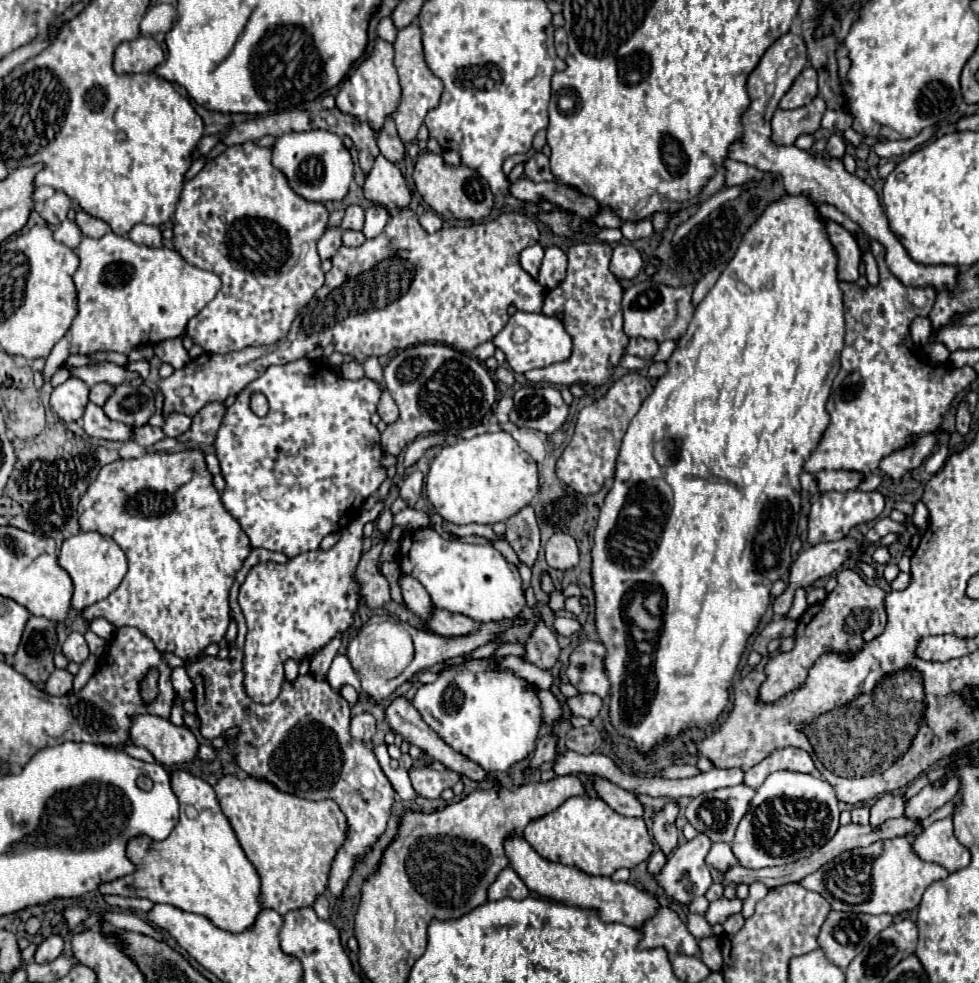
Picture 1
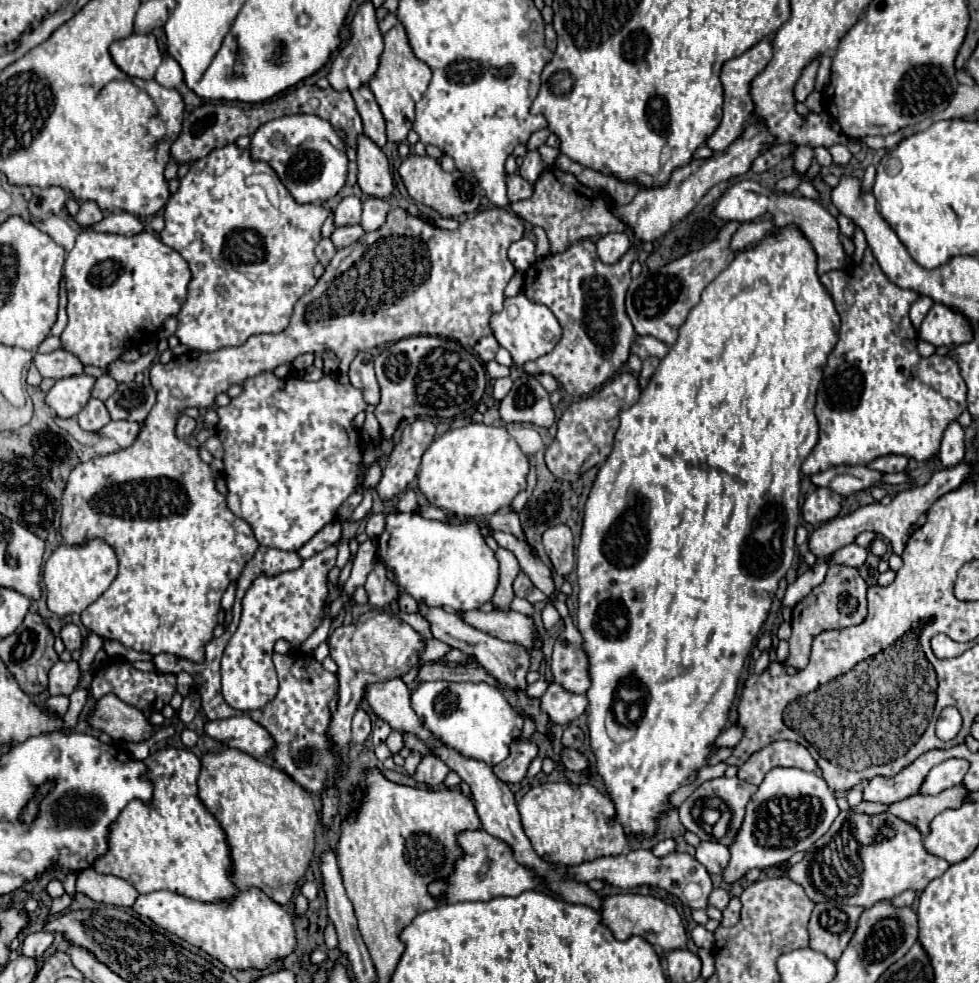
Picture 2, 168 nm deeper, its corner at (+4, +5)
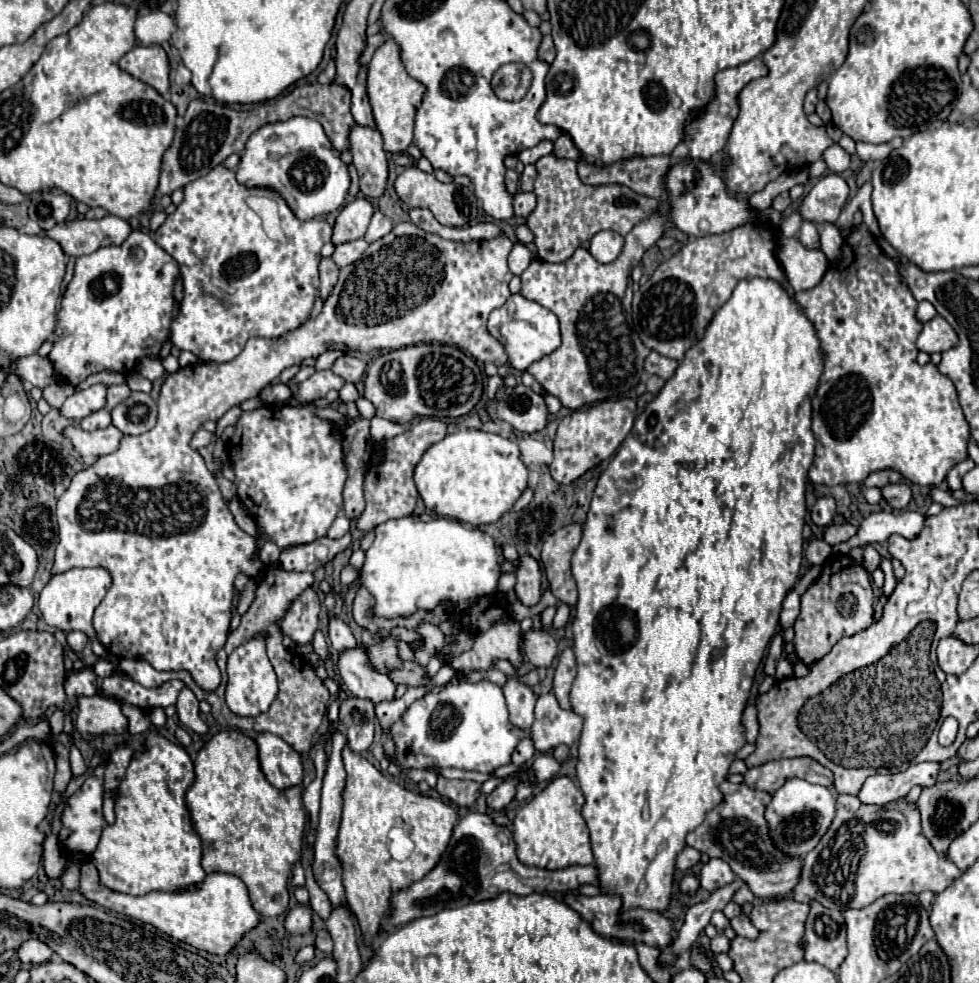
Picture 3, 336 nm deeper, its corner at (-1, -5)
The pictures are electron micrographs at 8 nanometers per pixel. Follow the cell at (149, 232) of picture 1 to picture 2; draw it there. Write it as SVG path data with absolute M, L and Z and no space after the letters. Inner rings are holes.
M111 212L101 222L89 226L95 232L109 232L109 234L121 234L121 236L135 236L143 230L143 224L139 218L135 218L129 212Z

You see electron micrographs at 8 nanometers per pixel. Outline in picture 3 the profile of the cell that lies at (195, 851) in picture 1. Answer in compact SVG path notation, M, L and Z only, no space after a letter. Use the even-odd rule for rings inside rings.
M150 732L148 750L134 754L126 774L118 786L120 796L116 798L116 824L102 830L98 850L92 856L98 868L100 882L116 892L146 896L148 892L180 892L196 890L204 882L206 872L202 868L202 840L194 830L190 810L186 806L186 792L194 784L194 764L182 746L176 746L162 738L158 732Z

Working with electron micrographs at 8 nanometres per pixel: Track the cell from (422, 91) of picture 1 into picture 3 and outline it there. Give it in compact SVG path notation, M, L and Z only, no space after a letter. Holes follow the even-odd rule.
M388 38L376 50L376 54L368 64L368 96L374 110L376 126L384 138L386 152L400 154L400 152L406 152L406 148L412 144L414 116L424 100L424 94L426 94L426 86L408 76L400 58L400 46L392 38Z

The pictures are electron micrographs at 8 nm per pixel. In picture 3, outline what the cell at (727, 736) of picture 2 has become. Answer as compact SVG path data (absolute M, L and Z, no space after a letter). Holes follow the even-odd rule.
M752 704L746 708L742 724L744 724L744 730L746 730L746 740L750 744L756 744L756 738L758 738L758 720L756 720L756 710L754 710Z

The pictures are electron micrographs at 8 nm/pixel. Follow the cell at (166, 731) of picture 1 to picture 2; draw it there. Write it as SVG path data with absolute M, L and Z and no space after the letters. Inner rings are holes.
M109 694L95 700L89 714L89 726L109 734L113 740L139 742L153 734L153 726L147 722L141 710L125 704L121 698Z

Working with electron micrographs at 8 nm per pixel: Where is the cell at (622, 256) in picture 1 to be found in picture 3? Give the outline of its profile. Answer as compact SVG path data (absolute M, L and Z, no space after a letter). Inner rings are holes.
M602 230L590 240L590 254L602 264L614 262L620 256L622 248L624 248L624 238L618 232Z

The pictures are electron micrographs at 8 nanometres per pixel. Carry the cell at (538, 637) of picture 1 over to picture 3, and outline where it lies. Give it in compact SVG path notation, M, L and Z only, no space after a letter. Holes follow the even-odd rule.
M508 676L506 684L502 686L508 710L510 710L510 722L522 730L530 730L534 722L534 704L536 696L530 686L518 680L518 676Z

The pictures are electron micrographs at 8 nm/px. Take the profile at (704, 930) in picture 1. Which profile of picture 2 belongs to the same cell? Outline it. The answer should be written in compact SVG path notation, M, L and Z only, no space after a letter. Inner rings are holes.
M695 926L693 932L691 932L691 938L693 942L697 944L697 948L711 948L713 946L713 934L707 932L703 926Z

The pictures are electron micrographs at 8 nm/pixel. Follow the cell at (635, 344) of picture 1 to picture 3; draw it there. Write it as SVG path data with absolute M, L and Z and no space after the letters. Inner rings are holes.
M654 350L648 354L648 358L646 358L646 362L644 362L644 370L646 370L648 374L656 374L656 376L660 376L660 378L664 378L664 380L668 380L668 378L674 374L676 366L678 366L676 360L666 358L666 356L662 356L662 354L654 352Z

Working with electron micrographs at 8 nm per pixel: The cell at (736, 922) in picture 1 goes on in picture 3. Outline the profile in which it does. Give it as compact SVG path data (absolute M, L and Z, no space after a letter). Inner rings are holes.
M744 914L732 918L732 920L730 920L730 926L732 926L732 930L734 930L738 936L744 936L744 938L756 938L756 936L758 936L758 930L750 924L748 916L744 916Z

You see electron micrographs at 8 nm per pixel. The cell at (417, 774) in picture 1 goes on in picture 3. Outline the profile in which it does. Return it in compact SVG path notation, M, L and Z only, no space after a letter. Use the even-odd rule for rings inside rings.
M440 776L438 784L436 784L436 792L442 798L448 798L450 802L454 802L458 806L472 806L474 800L478 798L480 784L470 782L470 780L446 780Z

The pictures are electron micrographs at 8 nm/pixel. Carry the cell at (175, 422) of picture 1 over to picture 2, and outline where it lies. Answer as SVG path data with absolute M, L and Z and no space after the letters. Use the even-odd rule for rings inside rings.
M183 414L179 418L179 422L177 422L177 436L179 438L187 438L187 436L191 436L195 432L195 428L197 428L197 422L193 418L189 418L189 416Z

